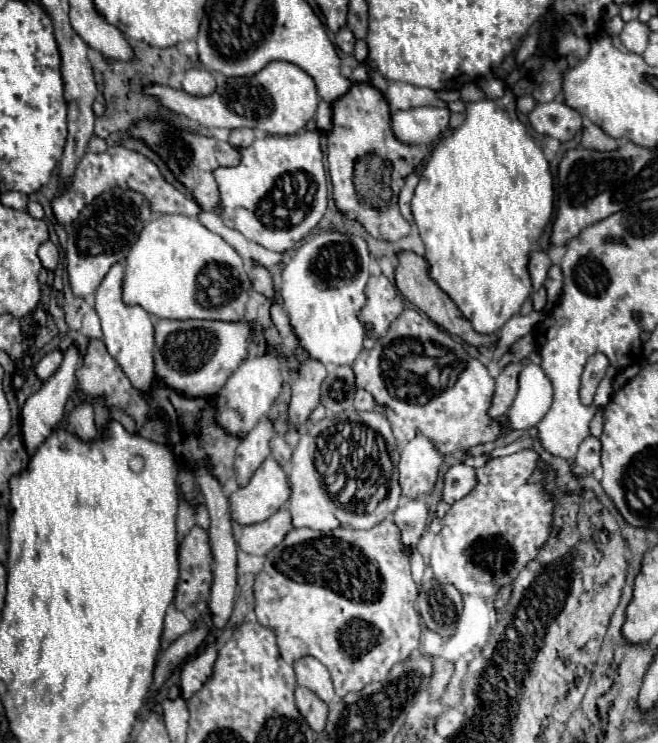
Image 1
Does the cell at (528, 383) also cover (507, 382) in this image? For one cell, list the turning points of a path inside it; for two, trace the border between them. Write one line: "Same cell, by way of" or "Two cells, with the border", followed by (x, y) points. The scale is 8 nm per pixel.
Two cells, with the border (506, 417), (518, 392), (518, 379), (522, 370), (522, 364)

